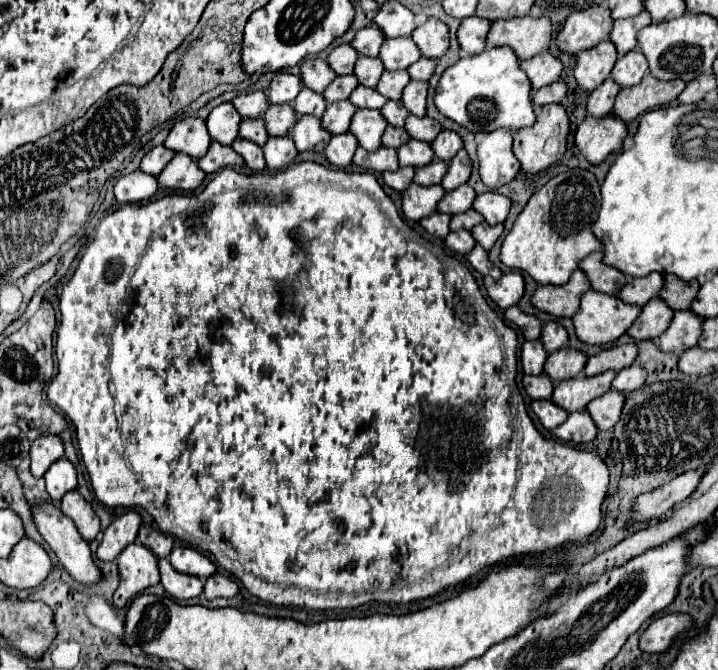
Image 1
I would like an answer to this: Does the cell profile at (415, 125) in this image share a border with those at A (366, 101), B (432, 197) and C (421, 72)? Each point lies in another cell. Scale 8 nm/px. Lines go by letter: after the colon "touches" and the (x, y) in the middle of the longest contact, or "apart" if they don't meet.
A: apart
B: apart
C: apart

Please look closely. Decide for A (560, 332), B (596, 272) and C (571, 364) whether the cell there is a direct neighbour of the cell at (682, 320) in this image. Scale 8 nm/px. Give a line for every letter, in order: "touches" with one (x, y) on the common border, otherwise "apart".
A: apart
B: apart
C: apart

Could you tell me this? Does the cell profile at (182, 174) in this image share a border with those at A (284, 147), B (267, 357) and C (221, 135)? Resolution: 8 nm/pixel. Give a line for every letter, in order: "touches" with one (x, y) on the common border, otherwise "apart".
A: apart
B: touches (181, 191)
C: apart

